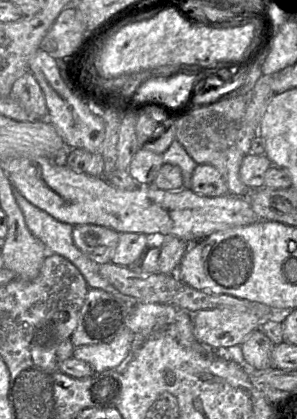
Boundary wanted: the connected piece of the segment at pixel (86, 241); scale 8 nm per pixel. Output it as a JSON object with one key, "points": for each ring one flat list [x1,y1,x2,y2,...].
{"points":[[84,224,73,226,72,238,74,244,88,258,104,264,111,262,119,242,119,233,107,227]]}

